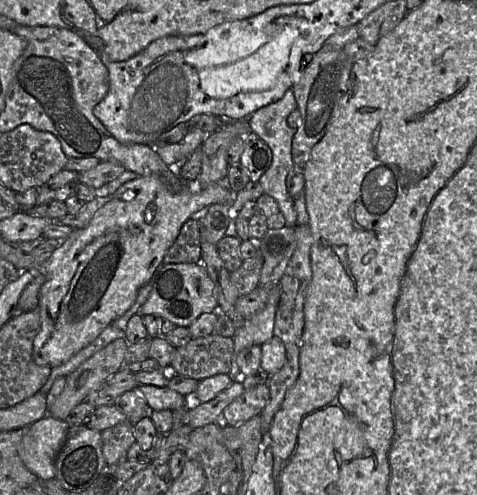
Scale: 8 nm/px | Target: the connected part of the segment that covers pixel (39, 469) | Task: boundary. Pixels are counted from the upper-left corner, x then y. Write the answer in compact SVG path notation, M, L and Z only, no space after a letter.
M46 414L25 429L19 447L19 455L24 465L40 479L56 479L55 460L68 435L70 425L65 420L57 419Z

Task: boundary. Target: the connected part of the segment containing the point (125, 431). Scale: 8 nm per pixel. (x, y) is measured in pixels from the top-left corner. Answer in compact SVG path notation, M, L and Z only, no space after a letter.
M129 421L101 431L102 452L109 465L119 465L127 461L129 448L136 443L134 425Z

